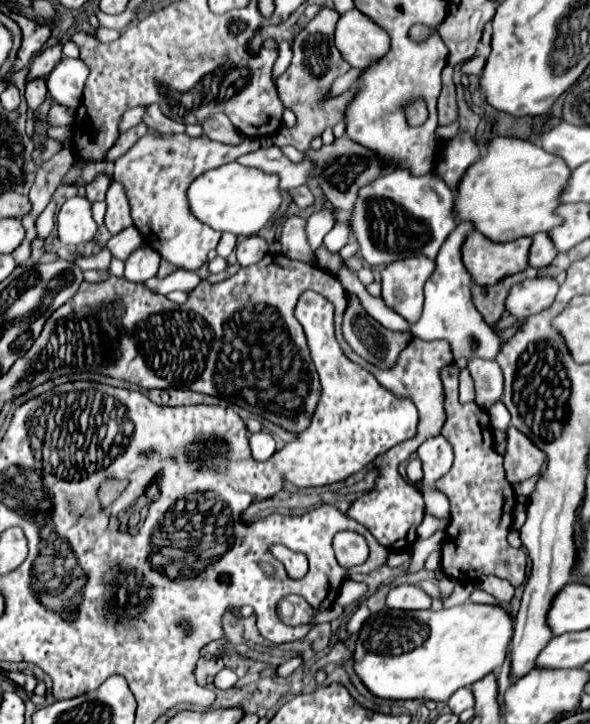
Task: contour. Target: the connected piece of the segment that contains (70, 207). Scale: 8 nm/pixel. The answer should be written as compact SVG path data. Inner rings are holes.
M81 196L69 198L57 214L59 238L67 246L81 246L95 238L97 224L91 216L91 202Z

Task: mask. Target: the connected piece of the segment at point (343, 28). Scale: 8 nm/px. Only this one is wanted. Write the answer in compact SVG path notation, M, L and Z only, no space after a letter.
M357 8L345 12L335 28L335 44L353 68L367 68L389 52L389 36Z

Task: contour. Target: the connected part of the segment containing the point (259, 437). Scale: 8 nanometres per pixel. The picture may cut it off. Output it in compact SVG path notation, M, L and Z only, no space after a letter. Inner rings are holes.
M267 432L251 434L249 436L249 444L251 444L253 458L259 460L259 462L265 462L265 460L269 460L275 454L275 440Z

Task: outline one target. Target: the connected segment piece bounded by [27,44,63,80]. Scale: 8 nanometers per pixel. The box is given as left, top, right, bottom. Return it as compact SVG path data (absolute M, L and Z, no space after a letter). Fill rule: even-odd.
M55 44L51 48L45 48L43 52L39 52L31 66L29 66L29 74L27 74L27 80L35 80L35 78L41 78L41 76L47 76L55 64L61 60L61 44Z

